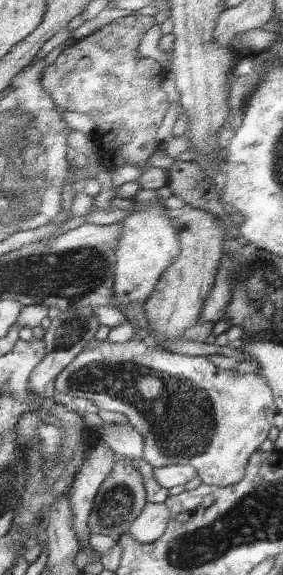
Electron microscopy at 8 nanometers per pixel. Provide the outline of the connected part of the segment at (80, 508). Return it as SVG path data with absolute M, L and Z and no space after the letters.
M96 440L96 445L89 451L86 460L80 465L70 485L70 505L74 513L74 531L76 537L88 543L91 527L88 517L91 514L94 498L104 479L114 467L115 452L106 443Z

